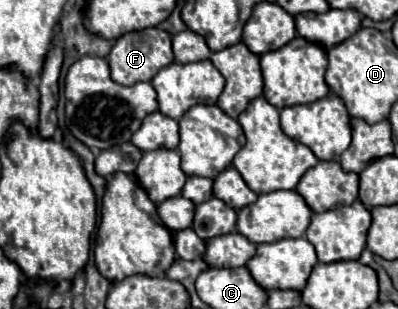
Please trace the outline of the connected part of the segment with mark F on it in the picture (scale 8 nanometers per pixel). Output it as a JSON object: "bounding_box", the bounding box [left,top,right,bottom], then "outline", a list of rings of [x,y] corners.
{"bounding_box":[108,27,174,85],"outline":[[[158,27],[126,33],[114,43],[108,55],[108,63],[112,69],[112,79],[120,85],[134,85],[140,81],[150,81],[162,67],[174,63],[172,37],[164,29],[158,29]]]}

